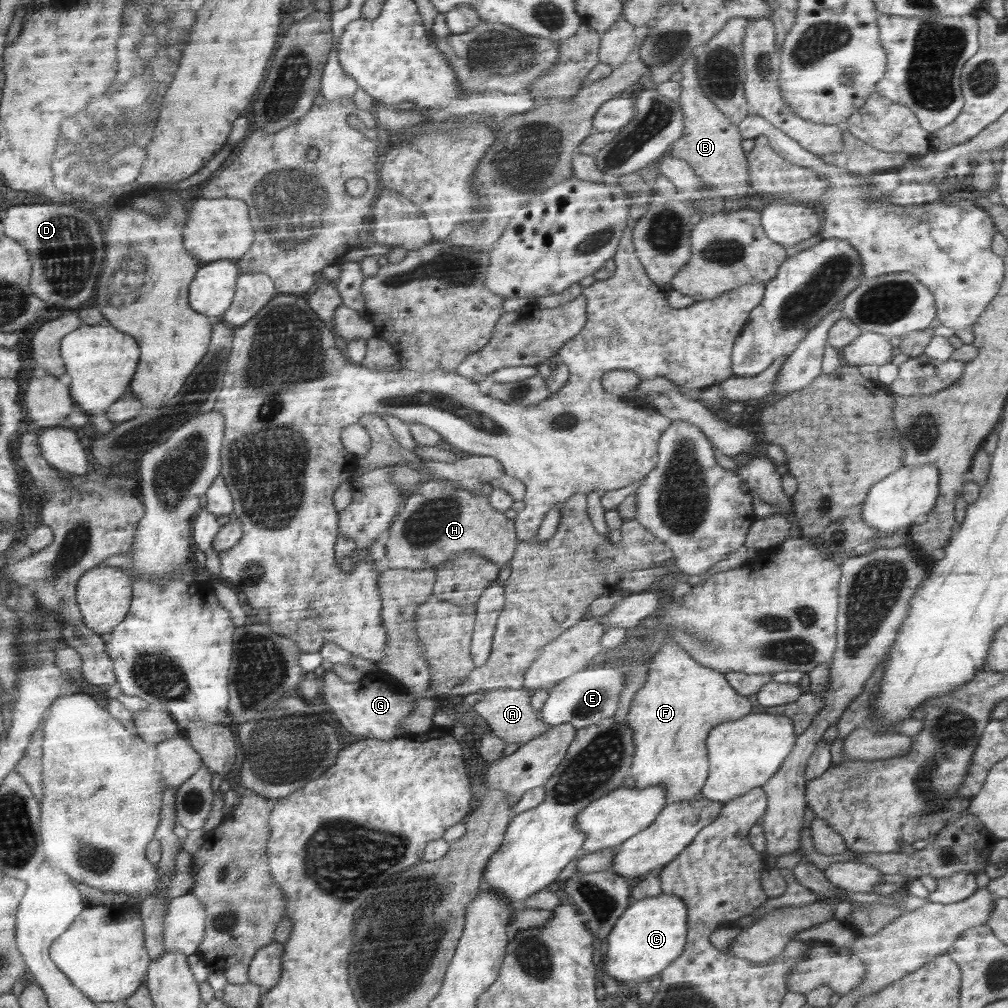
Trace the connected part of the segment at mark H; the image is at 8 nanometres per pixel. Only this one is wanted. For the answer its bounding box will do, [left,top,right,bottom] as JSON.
[378,480,517,570]

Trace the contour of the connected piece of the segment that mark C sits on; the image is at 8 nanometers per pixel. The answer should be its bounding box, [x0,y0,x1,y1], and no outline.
[602,894,689,990]

